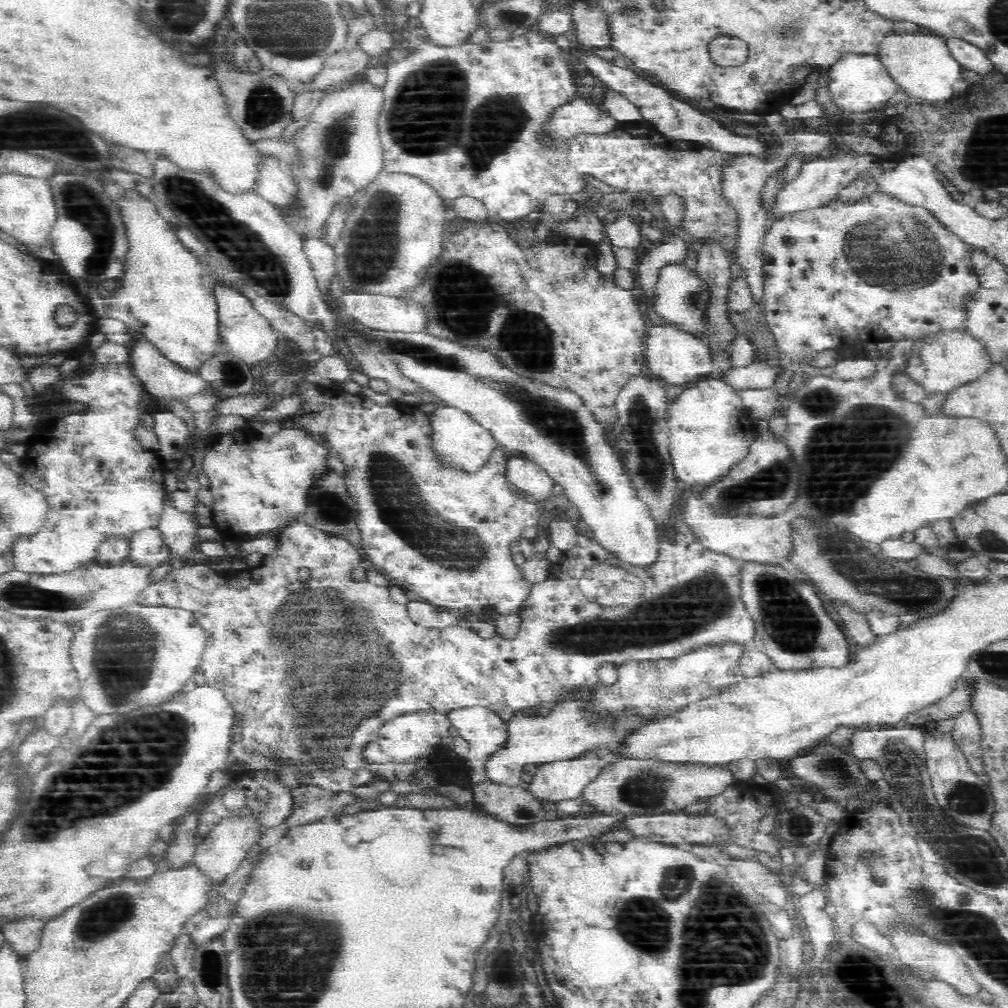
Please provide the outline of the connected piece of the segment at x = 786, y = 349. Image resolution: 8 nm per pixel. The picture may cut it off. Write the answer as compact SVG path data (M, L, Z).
M880 191L866 198L844 200L840 195L832 197L826 204L816 208L799 210L782 215L779 219L770 220L763 234L761 246L761 264L766 264L766 276L761 276L762 302L766 323L774 335L775 342L783 358L792 364L810 362L814 355L845 346L866 346L873 348L877 342L904 342L918 340L941 331L965 330L969 318L969 305L983 288L975 271L973 254L975 248L952 234L927 208L906 203L897 196Z

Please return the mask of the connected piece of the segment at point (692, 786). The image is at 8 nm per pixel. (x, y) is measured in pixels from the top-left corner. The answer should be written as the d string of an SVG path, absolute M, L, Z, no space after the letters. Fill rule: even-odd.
M624 757L606 764L580 794L584 802L590 802L600 812L620 812L620 814L650 815L657 812L684 811L687 806L714 799L732 788L734 776L728 766L710 766L699 762L670 762L655 758Z

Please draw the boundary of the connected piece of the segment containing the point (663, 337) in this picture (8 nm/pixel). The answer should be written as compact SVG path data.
M650 326L645 338L646 372L654 378L662 380L666 385L690 385L703 378L709 378L716 370L714 358L710 352L709 342L705 337L698 336L692 331L686 331L680 326Z

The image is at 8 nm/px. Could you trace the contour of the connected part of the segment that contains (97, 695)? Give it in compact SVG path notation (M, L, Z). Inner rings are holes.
M136 601L117 611L89 613L73 627L69 660L84 698L79 700L95 714L122 714L165 701L199 677L204 632L190 611Z

